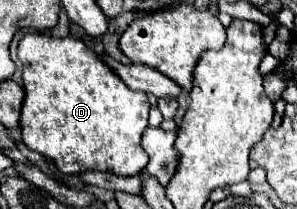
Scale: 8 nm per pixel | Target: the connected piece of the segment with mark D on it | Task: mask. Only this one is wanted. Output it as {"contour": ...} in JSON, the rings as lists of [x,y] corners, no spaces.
{"contour":[[[26,34],[18,46],[18,58],[24,64],[24,104],[22,138],[30,150],[36,150],[56,162],[64,174],[84,170],[102,170],[118,176],[136,176],[148,164],[148,154],[140,146],[140,136],[148,126],[148,98],[144,92],[130,90],[104,60],[78,38],[56,38],[48,34]]]}

